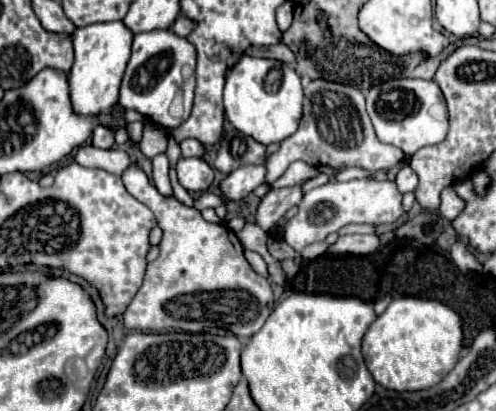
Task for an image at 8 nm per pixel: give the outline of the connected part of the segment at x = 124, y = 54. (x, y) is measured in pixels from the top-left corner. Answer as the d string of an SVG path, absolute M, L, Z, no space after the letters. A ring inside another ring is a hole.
M104 22L76 28L74 34L74 66L70 70L70 102L80 116L112 114L118 102L118 88L130 58L132 34L122 22Z

